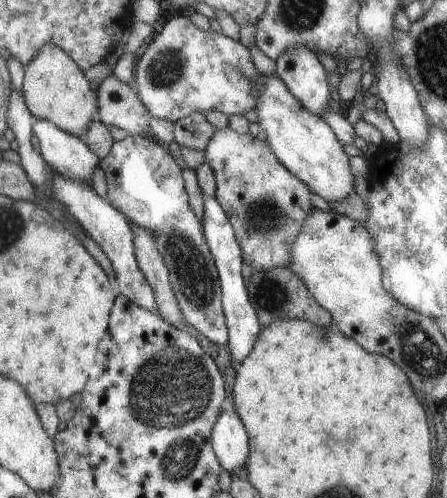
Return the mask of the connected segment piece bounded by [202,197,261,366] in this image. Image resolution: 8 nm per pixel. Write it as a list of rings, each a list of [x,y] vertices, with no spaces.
[[[207,197],[203,202],[203,234],[205,242],[208,244],[208,250],[215,260],[216,270],[219,275],[221,288],[221,303],[223,304],[223,312],[225,314],[225,323],[229,332],[229,353],[235,366],[238,366],[249,356],[253,344],[257,340],[257,334],[261,330],[261,326],[257,321],[256,313],[249,303],[247,292],[245,292],[245,284],[241,276],[242,255],[237,245],[237,240],[233,233],[233,228],[225,216],[225,212],[216,202],[215,197]]]

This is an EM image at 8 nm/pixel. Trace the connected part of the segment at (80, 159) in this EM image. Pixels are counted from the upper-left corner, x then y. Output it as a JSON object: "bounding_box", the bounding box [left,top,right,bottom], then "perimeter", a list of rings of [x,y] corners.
{"bounding_box":[34,117,101,182],"perimeter":[[[37,117],[34,135],[40,142],[45,161],[63,176],[91,182],[95,168],[101,168],[101,158],[87,146],[83,138],[61,130],[57,124]]]}

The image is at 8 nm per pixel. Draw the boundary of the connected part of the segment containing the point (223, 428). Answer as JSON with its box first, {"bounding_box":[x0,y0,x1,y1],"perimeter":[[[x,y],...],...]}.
{"bounding_box":[211,398,248,473],"perimeter":[[[225,398],[223,410],[213,424],[211,442],[221,469],[229,473],[244,467],[247,461],[248,437],[229,398]]]}

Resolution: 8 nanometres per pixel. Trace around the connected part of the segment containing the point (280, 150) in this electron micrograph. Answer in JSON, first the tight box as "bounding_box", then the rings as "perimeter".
{"bounding_box":[251,72,353,202],"perimeter":[[[257,72],[257,80],[251,82],[251,98],[255,98],[256,125],[266,134],[265,142],[275,158],[303,182],[308,191],[324,201],[335,202],[353,194],[353,176],[349,172],[347,156],[341,152],[341,144],[333,136],[331,128],[323,120],[297,102],[281,78],[273,74]]]}

